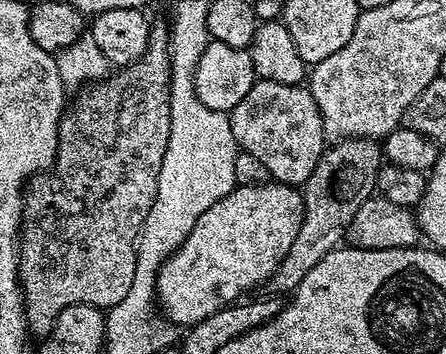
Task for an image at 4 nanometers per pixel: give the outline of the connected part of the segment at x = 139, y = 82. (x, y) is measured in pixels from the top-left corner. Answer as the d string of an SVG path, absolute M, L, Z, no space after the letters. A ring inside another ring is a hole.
M163 22L152 24L149 32L149 44L145 52L136 59L133 63L128 63L125 67L114 70L112 73L105 76L104 79L98 79L96 83L86 86L84 89L76 92L77 100L72 100L71 106L62 114L61 124L59 125L59 133L57 134L57 155L53 159L53 166L48 171L33 176L25 185L23 192L23 210L21 212L21 234L19 236L19 278L21 281L21 290L25 301L25 322L28 330L37 334L37 337L48 335L49 330L53 328L54 321L59 317L59 313L63 313L63 309L67 309L76 303L83 305L91 305L92 307L100 307L108 309L119 305L119 301L123 301L123 297L127 297L127 293L131 290L131 281L135 281L135 265L137 264L137 237L141 233L141 226L147 217L147 213L151 213L151 205L157 200L157 190L159 189L159 169L163 165L163 153L167 153L167 141L171 131L171 109L169 108L169 28Z

